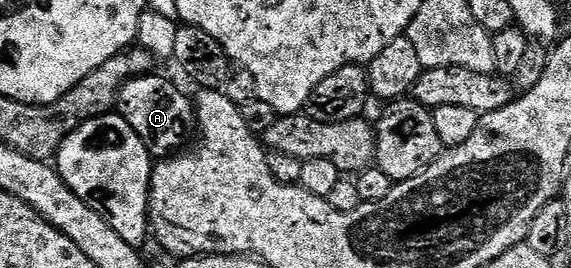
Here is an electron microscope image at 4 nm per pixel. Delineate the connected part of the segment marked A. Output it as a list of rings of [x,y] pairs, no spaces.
[[[151,72],[143,77],[132,77],[129,81],[124,81],[117,90],[115,113],[131,125],[154,158],[164,159],[186,144],[185,136],[189,129],[191,133],[195,125],[195,105],[191,97],[175,82],[157,76],[156,72]]]

